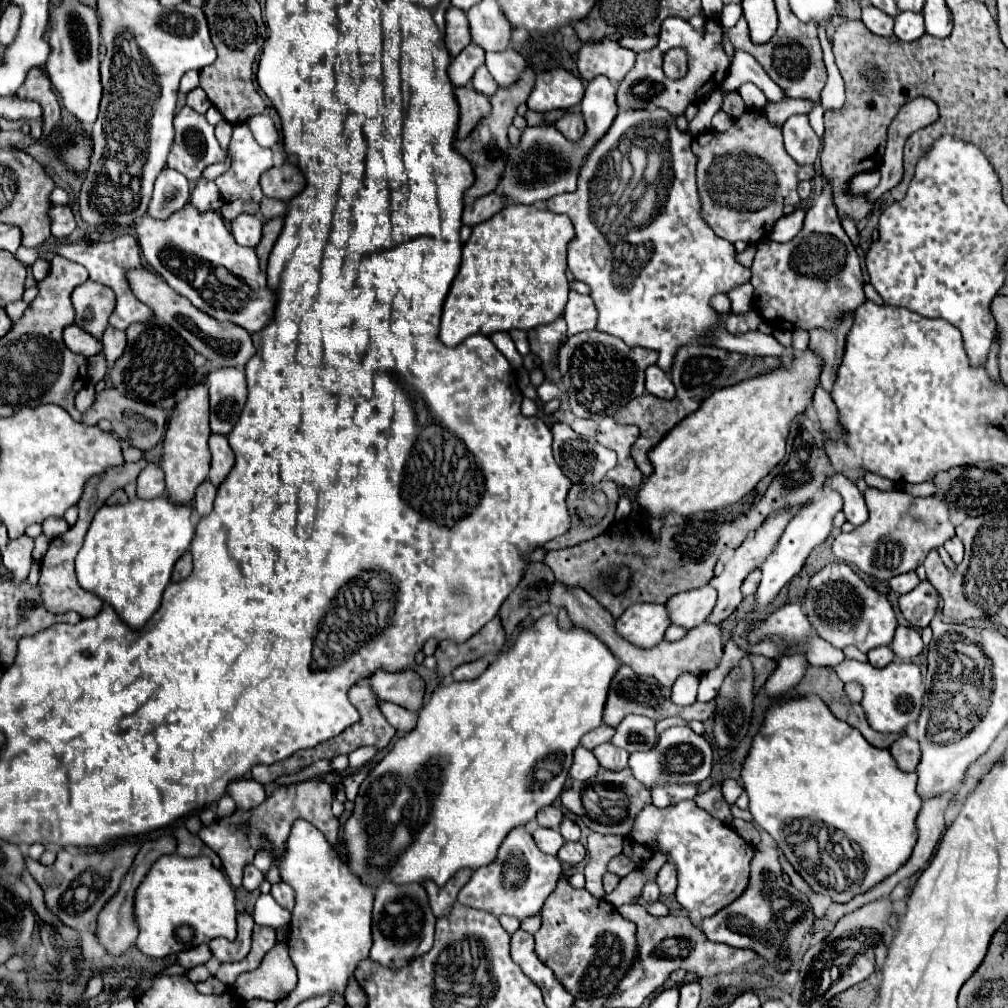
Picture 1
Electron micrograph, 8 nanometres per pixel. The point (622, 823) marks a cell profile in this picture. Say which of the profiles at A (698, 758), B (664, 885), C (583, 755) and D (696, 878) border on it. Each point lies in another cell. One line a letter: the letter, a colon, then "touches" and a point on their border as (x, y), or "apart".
A: touches (637, 779)
B: apart
C: touches (586, 780)
D: touches (635, 817)

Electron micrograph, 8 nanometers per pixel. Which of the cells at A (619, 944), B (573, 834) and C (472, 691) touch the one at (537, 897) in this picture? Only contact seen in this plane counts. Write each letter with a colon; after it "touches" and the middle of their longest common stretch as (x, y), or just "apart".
A: touches (550, 894)
B: apart
C: touches (499, 847)

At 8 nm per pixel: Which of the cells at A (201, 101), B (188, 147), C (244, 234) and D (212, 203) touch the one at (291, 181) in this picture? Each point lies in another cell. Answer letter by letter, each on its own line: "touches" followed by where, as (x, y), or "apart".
A: apart
B: apart
C: apart
D: apart

